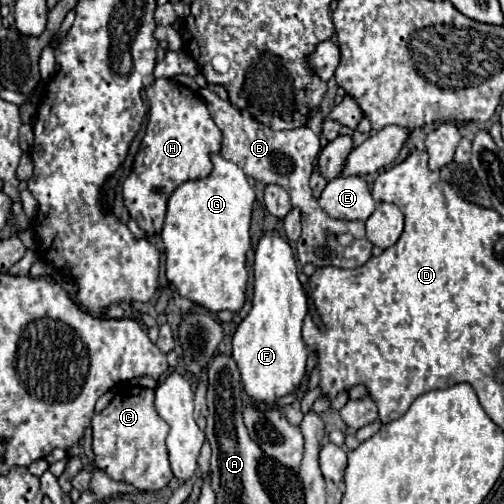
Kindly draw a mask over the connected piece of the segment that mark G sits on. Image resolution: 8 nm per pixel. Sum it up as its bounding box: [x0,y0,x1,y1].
[162,153,254,313]

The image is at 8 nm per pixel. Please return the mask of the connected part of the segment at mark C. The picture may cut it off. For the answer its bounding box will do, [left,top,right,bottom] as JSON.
[92,387,172,491]

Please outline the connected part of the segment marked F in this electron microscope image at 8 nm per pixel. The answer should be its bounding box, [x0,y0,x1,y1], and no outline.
[232,231,308,405]

